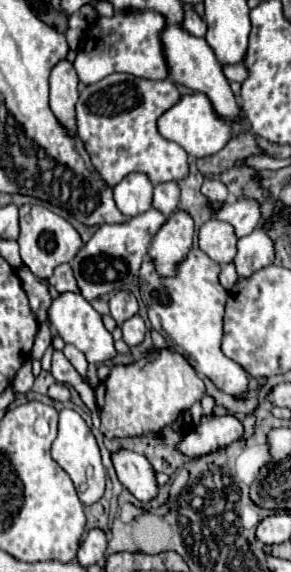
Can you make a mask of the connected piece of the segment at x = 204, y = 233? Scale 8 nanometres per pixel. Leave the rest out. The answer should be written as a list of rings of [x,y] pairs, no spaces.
[[[211,218],[199,230],[199,248],[219,264],[233,262],[237,254],[235,228],[229,222]]]

